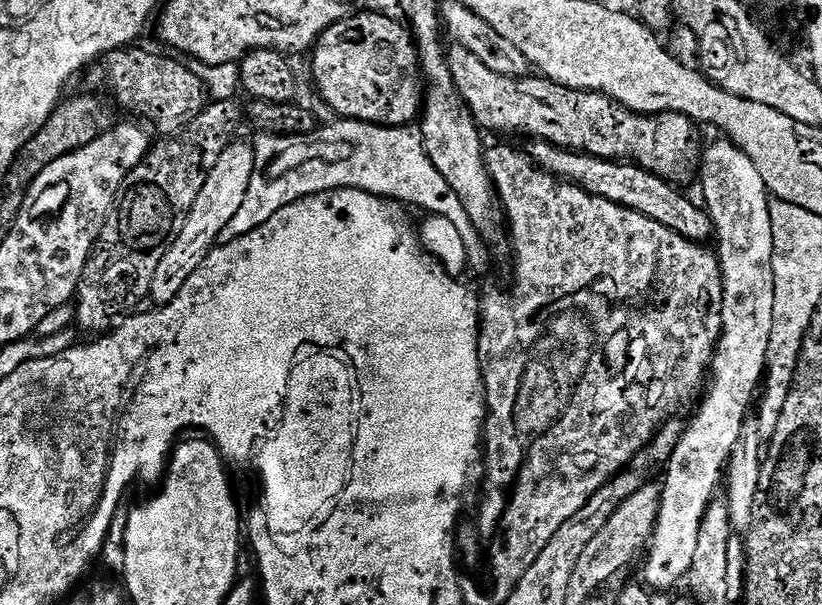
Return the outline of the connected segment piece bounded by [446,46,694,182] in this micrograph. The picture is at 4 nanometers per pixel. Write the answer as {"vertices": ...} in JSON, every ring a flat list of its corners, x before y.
{"vertices":[[452,46,447,49,447,59,450,66,450,73,453,74,454,86,457,87,457,92,461,96,464,104,472,113,473,119,477,125,485,133,488,132,525,132,526,135,532,136,533,141,544,140,547,144,553,144,558,148,567,149,569,152,584,152,589,156,597,156,602,160,614,160,617,162,631,162,638,164,640,167,645,168,647,172,652,172,655,176,661,176,669,182,676,182,679,176,684,176,688,172,688,159,692,156,692,144,688,139,692,136,692,128,694,128,693,121,684,116,681,112,661,112,659,114,641,114,638,112,630,112,627,108,621,108,615,100,610,97,602,95,601,92,583,92,577,88,567,88,561,84,555,84,539,74,521,74,517,76,503,76,500,73,495,73,494,70,487,68,470,52,459,46]]}

